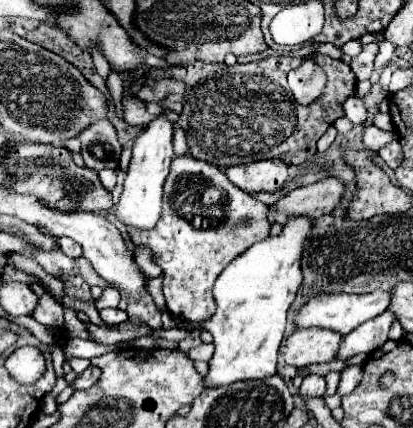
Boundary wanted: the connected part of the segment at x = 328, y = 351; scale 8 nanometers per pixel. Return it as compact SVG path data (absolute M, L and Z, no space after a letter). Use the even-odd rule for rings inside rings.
M324 328L296 330L290 334L282 346L282 358L286 364L304 368L316 362L330 362L336 358L342 336Z

